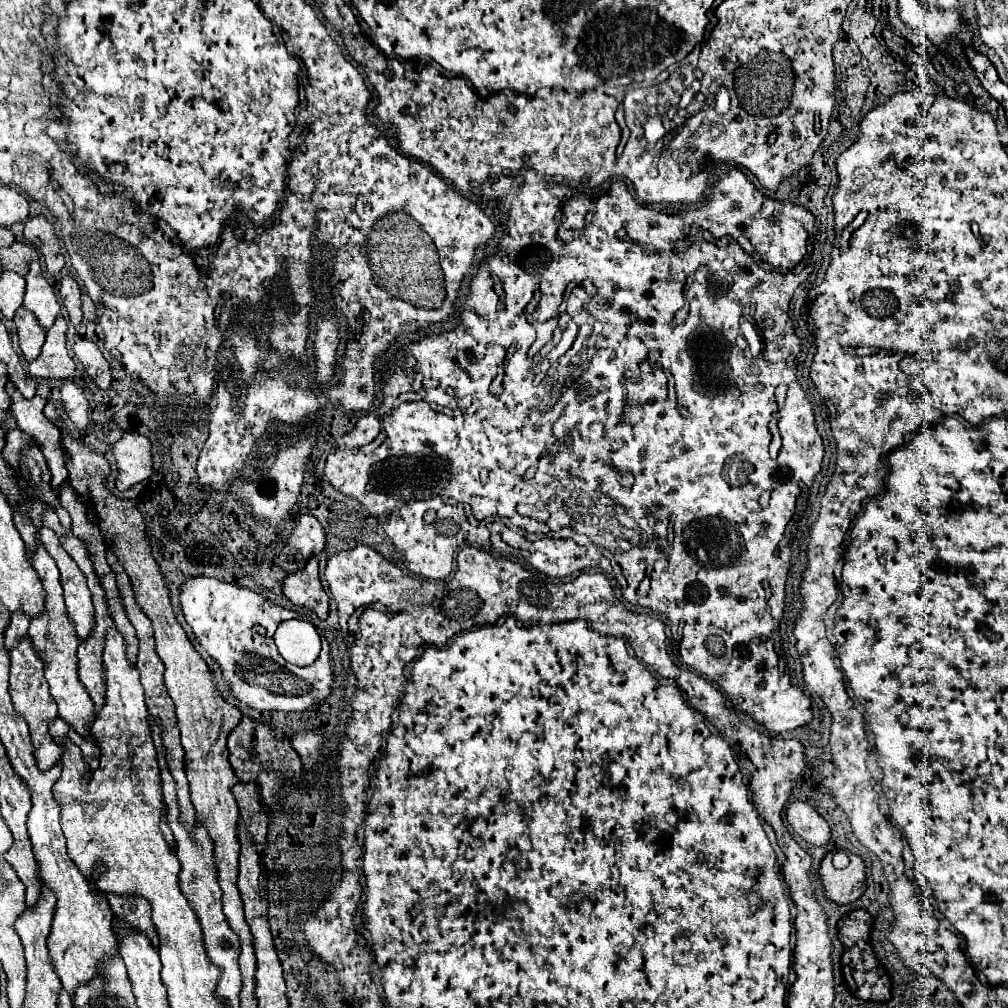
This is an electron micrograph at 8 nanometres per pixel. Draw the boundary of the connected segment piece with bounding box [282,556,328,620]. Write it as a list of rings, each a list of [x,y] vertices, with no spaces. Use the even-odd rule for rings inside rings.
[[[312,556],[306,568],[294,574],[288,574],[282,582],[284,596],[294,604],[306,610],[312,610],[320,620],[328,616],[328,596],[320,584],[318,576],[318,558]]]

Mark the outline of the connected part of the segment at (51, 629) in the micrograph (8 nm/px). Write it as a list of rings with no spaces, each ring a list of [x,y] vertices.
[[[36,540],[36,550],[30,560],[34,570],[40,574],[46,590],[46,610],[30,622],[28,636],[36,644],[36,650],[40,652],[40,660],[44,660],[44,666],[46,666],[44,676],[46,676],[46,682],[50,684],[50,694],[58,704],[58,714],[84,738],[90,738],[96,742],[96,738],[90,732],[90,724],[94,720],[88,720],[88,716],[92,716],[92,700],[88,700],[88,692],[84,692],[84,686],[76,676],[76,644],[80,644],[80,638],[76,636],[74,624],[66,614],[58,566],[52,560],[52,556],[46,552],[46,548],[40,544],[40,540]]]

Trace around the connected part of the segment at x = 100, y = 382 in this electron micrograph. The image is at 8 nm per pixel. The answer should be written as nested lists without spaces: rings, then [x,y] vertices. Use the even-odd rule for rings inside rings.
[[[82,340],[82,342],[76,342],[72,350],[74,350],[74,356],[86,368],[86,374],[96,382],[96,386],[100,390],[106,390],[110,386],[110,366],[102,356],[100,348],[92,340]]]

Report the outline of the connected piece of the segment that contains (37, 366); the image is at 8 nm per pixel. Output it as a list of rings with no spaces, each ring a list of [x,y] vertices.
[[[56,318],[54,326],[46,332],[46,342],[40,356],[30,362],[28,374],[32,378],[58,378],[66,380],[74,376],[74,360],[66,350],[66,320]]]

